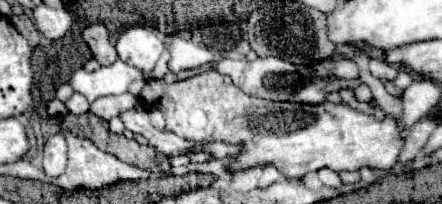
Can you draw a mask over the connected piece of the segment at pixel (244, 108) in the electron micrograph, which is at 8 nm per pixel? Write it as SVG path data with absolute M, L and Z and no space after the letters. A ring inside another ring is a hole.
M217 70L199 74L183 82L171 82L171 84L163 80L145 80L145 86L141 88L139 98L147 110L163 112L167 120L167 128L185 140L211 140L211 142L239 144L243 150L235 158L231 158L233 162L229 164L229 172L275 166L283 174L283 178L303 180L309 172L317 172L321 168L331 168L335 172L361 170L365 166L389 170L397 162L397 156L403 148L403 142L399 140L401 128L391 118L377 120L375 116L361 114L343 102L341 104L323 102L317 106L305 106L305 104L271 102L271 100L253 98L241 92L237 86L225 84L223 76Z

